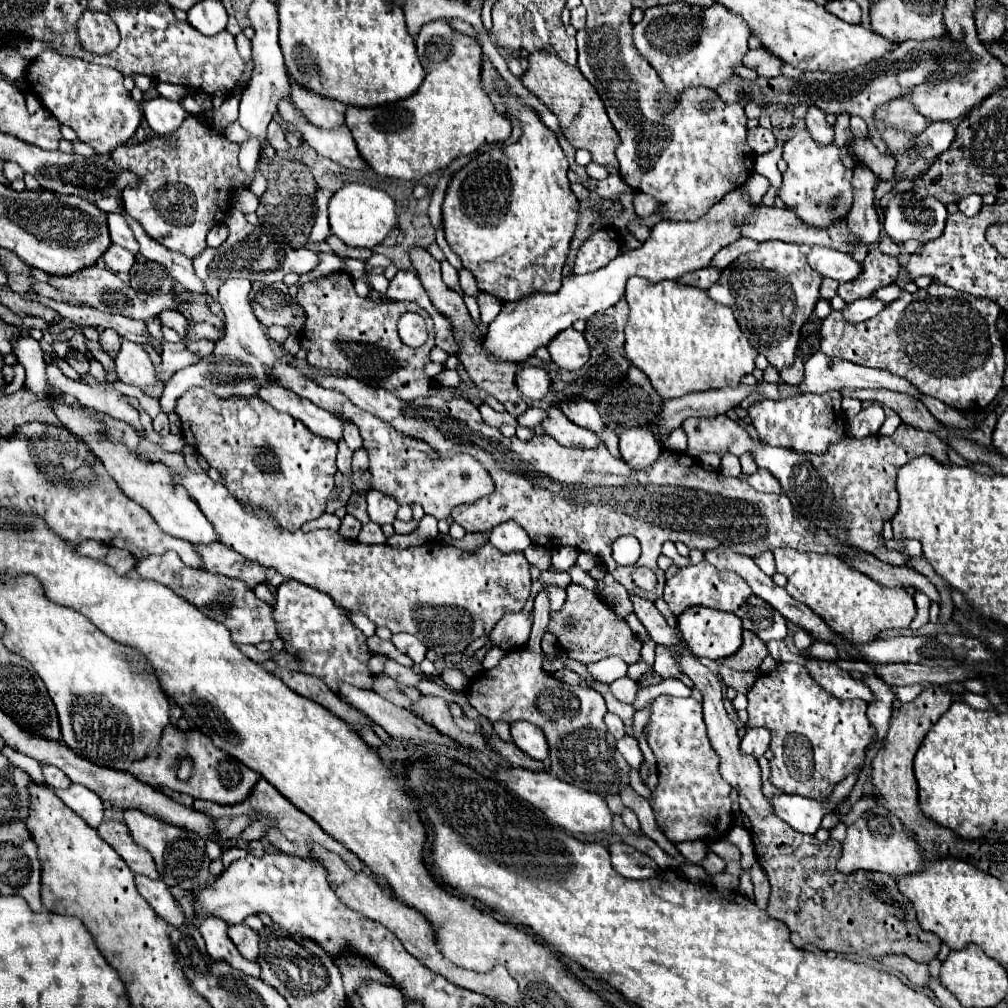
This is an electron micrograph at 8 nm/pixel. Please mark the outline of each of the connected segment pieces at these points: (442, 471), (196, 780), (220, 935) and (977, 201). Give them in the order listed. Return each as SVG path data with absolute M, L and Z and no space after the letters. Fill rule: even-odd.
M282 359L276 363L276 369L272 371L272 379L278 385L288 387L296 395L310 399L316 407L342 417L344 421L354 423L360 429L360 435L364 439L364 449L368 451L368 457L370 457L370 473L372 473L370 485L372 485L372 489L394 497L400 505L402 503L406 503L406 505L420 503L426 515L432 515L436 519L448 519L454 507L464 505L464 503L474 503L480 497L490 495L494 491L492 477L470 455L460 453L460 455L444 457L436 449L432 449L428 443L400 435L400 431L396 431L390 423L362 411L346 395L316 385L314 381L306 379L298 369L292 369Z
M168 725L162 733L158 755L152 753L142 761L132 763L126 771L130 775L134 775L138 781L142 781L142 783L146 783L154 789L170 787L170 789L182 791L186 795L192 795L194 799L204 799L204 801L212 801L212 803L220 803L220 805L236 805L236 803L246 801L250 797L254 785L260 779L260 775L256 771L248 769L238 759L234 759L228 753L214 747L212 741L204 733L200 733L200 731L180 731L172 725ZM186 755L192 757L194 767L192 767L190 781L184 783L184 781L178 781L176 769L178 769L178 761Z
M206 917L200 921L198 925L204 941L206 941L206 949L208 953L214 957L214 959L220 959L220 961L226 961L230 963L234 969L238 971L244 971L246 975L252 975L252 977L260 977L260 965L254 963L254 961L248 961L244 959L236 945L232 943L232 939L228 939L228 925L222 921L222 919L216 919L216 917Z
M966 195L964 199L960 199L958 203L958 209L968 215L968 217L974 217L982 207L982 197L980 195Z

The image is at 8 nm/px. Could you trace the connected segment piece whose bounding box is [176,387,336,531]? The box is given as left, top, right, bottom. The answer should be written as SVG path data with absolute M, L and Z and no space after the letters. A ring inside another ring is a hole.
M192 387L188 393L184 393L178 403L176 403L176 413L180 415L180 421L182 421L182 435L186 439L186 443L190 443L202 457L208 459L210 467L218 469L224 479L222 483L226 485L226 489L240 501L244 503L254 503L254 505L262 505L266 507L268 511L272 511L276 515L276 521L280 523L280 527L288 529L288 531L296 531L300 529L306 521L312 521L316 517L320 517L324 513L324 507L326 507L326 501L328 501L328 495L330 491L334 489L334 473L336 473L336 443L332 443L330 439L324 439L324 437L318 437L318 435L312 435L308 431L308 427L304 427L304 423L292 419L290 415L284 415L280 411L276 411L272 405L264 403L260 397L250 397L250 399L220 399L216 395L212 395L210 391L206 389L200 389L200 387Z

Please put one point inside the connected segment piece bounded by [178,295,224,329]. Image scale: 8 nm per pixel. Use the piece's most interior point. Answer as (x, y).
(197, 311)

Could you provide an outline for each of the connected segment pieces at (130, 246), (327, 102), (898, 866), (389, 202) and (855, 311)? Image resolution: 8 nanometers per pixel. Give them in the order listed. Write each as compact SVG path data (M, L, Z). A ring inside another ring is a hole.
M108 213L108 229L110 229L112 243L122 245L132 255L138 255L136 237L132 235L132 229L128 227L128 221L126 221L124 215L120 215L120 213Z
M290 81L290 99L294 105L306 115L306 119L324 129L336 129L344 125L344 111L346 105L334 99L322 99L314 91L300 87L298 83Z
M876 805L868 809L860 819L848 825L846 839L842 841L842 855L838 859L838 871L852 873L856 869L864 871L882 871L894 877L916 873L922 869L922 853L914 839L910 839L908 831L904 831L900 819L892 815L884 805Z
M350 183L338 189L330 199L328 211L330 211L330 231L348 247L372 249L374 245L382 243L392 229L398 227L396 201L384 189L362 183Z
M868 297L868 299L860 299L856 303L846 305L842 315L844 315L844 321L848 321L848 323L860 323L860 321L866 321L866 319L874 317L882 307L884 307L882 301L878 301L874 297Z

